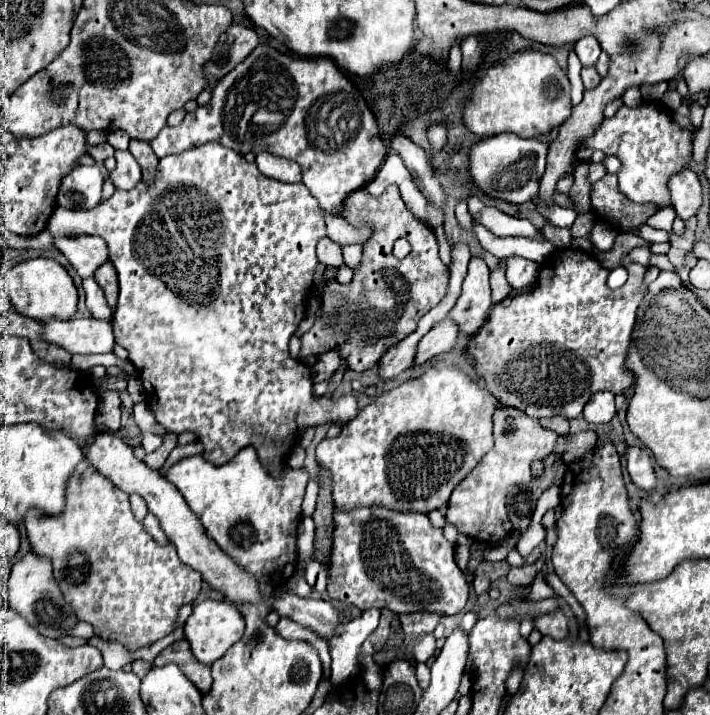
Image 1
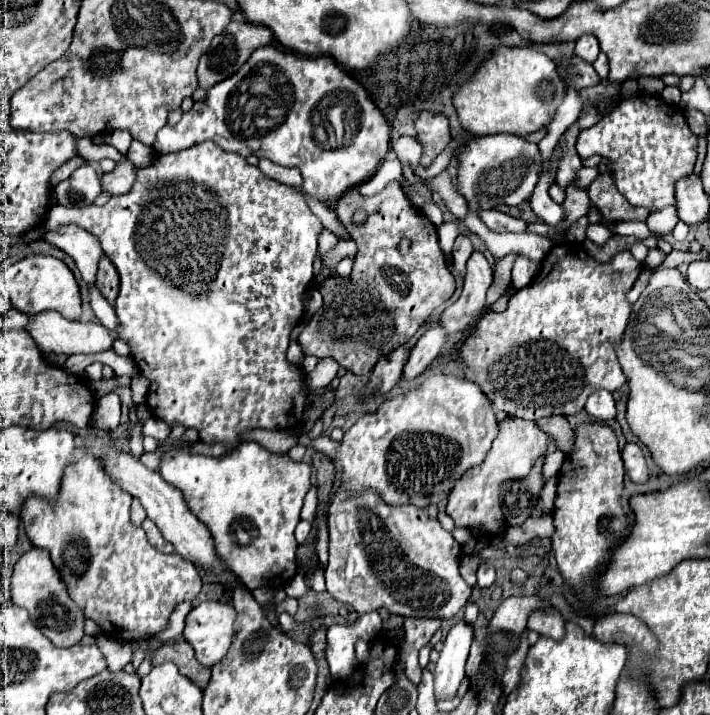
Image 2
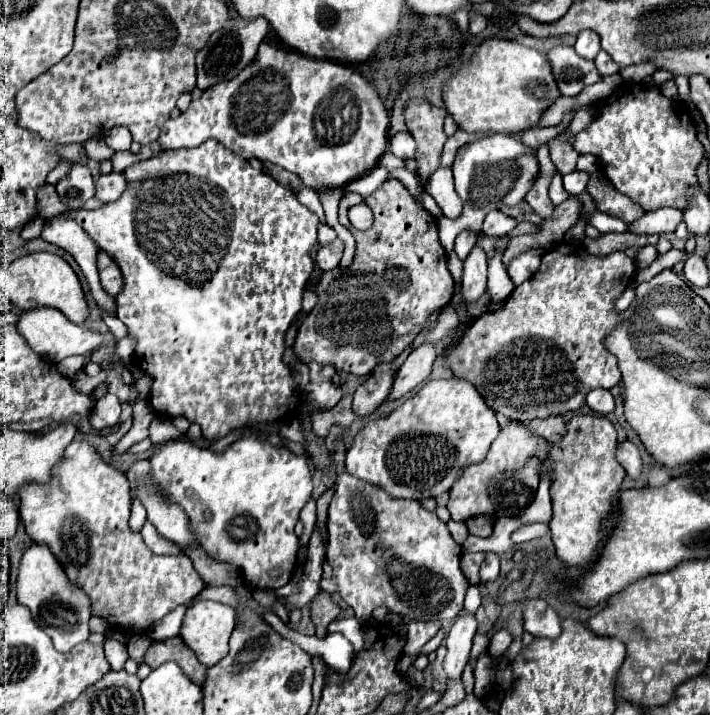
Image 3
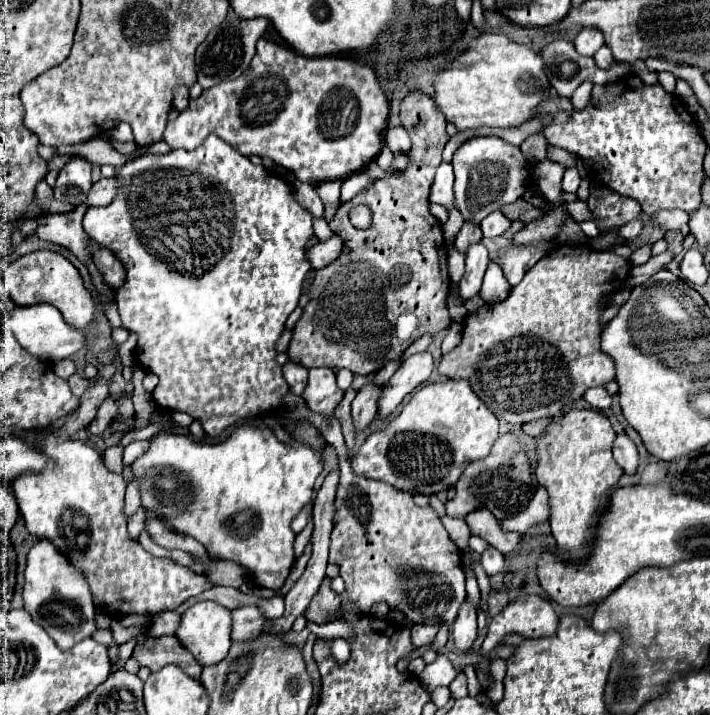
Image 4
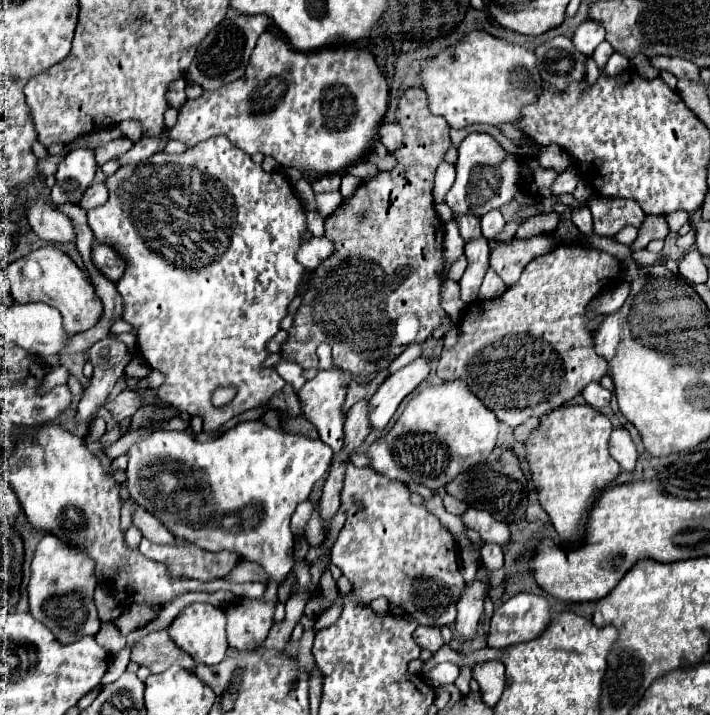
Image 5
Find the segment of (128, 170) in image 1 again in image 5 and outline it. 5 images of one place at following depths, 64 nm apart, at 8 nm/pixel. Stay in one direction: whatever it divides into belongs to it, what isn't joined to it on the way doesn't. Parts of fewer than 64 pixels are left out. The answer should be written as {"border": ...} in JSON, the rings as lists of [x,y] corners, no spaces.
{"border":[[[100,182],[100,184],[90,186],[84,192],[84,196],[80,200],[80,206],[84,210],[90,210],[90,208],[96,208],[96,206],[104,206],[106,200],[108,200],[108,186],[106,186],[106,182]]]}

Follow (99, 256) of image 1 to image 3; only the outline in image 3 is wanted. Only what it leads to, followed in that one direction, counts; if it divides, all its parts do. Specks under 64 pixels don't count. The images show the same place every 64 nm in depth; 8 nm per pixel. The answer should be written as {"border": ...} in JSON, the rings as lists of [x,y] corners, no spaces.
{"border":[[[52,218],[46,220],[46,226],[42,230],[42,238],[74,256],[78,266],[82,268],[90,292],[96,300],[98,306],[104,306],[108,312],[114,312],[114,298],[110,298],[100,282],[98,282],[98,270],[96,270],[96,256],[98,256],[98,246],[88,238],[82,226],[78,226],[72,218]]]}

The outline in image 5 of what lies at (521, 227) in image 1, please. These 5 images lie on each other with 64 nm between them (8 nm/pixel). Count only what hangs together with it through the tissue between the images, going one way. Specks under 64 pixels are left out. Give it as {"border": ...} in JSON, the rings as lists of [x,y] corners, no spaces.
{"border":[[[492,210],[492,212],[484,214],[480,222],[482,222],[482,234],[484,234],[484,238],[494,238],[506,226],[506,220],[502,218],[500,210]]]}

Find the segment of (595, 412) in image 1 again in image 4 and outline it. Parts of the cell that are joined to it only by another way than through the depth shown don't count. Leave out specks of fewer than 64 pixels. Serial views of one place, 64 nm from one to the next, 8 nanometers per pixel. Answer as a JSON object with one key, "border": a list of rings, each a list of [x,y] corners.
{"border":[[[592,388],[584,394],[584,400],[594,408],[594,410],[608,410],[612,406],[612,396],[608,394],[606,388]]]}

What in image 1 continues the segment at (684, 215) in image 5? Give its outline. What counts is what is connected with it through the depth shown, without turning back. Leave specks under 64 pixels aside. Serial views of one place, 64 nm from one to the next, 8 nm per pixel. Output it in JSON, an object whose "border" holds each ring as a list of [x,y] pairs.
{"border":[[[664,206],[664,208],[660,208],[654,216],[648,218],[648,224],[650,224],[652,228],[660,228],[660,230],[668,230],[668,232],[670,232],[674,218],[676,218],[676,212],[672,210],[672,206]]]}

